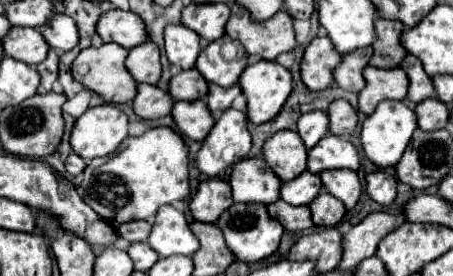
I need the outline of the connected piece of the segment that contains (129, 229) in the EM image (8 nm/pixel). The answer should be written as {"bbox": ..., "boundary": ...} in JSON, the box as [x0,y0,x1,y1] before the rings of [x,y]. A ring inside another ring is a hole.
{"bbox":[117,221,151,243],"boundary":[[[129,221],[129,223],[123,223],[123,225],[119,225],[119,229],[117,229],[119,237],[127,239],[129,243],[147,241],[147,237],[149,237],[149,231],[151,231],[151,225],[149,225],[147,221]]]}

